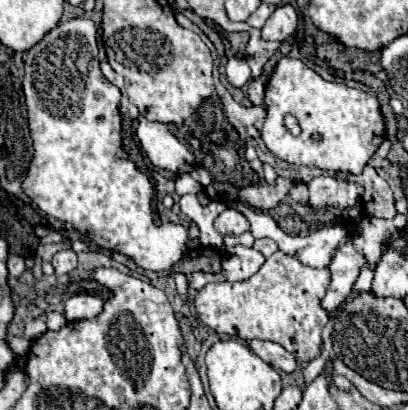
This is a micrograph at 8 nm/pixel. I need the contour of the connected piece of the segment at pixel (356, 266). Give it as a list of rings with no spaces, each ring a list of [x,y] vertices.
[[[346,242],[336,250],[336,256],[332,256],[332,262],[328,264],[330,270],[330,286],[320,300],[320,306],[332,314],[340,304],[350,296],[352,286],[360,274],[360,268],[364,264],[364,258],[360,252],[356,252],[352,242]]]

